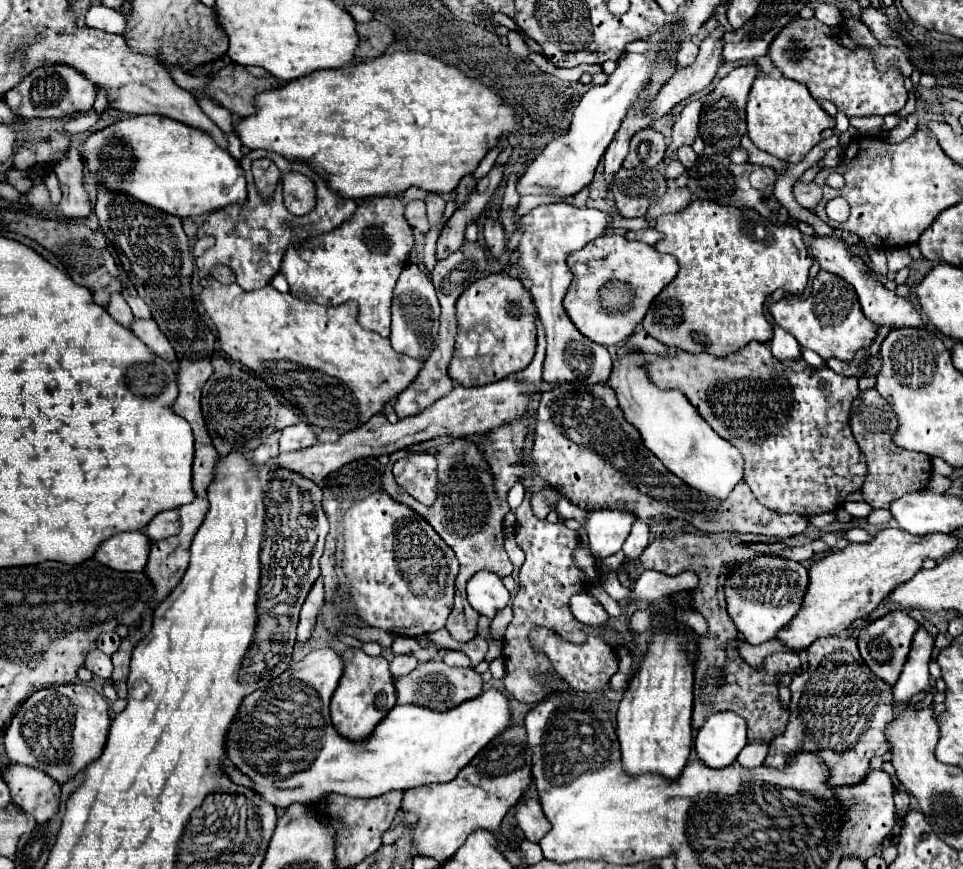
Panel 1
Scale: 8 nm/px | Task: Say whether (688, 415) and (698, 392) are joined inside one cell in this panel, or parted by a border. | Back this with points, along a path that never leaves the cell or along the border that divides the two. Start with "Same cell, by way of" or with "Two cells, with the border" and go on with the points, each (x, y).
Two cells, with the border (648, 371), (650, 380), (661, 389), (681, 390), (698, 409), (700, 416), (724, 440), (728, 440), (734, 446)

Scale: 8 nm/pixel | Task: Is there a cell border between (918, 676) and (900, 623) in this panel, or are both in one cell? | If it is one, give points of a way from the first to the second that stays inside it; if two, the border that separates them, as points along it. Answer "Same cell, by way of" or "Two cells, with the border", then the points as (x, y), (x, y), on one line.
Two cells, with the border (893, 686), (902, 673), (911, 650), (914, 634), (918, 630), (919, 625)

